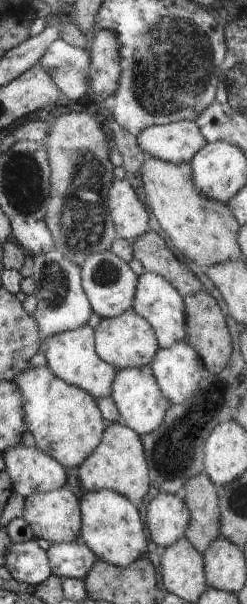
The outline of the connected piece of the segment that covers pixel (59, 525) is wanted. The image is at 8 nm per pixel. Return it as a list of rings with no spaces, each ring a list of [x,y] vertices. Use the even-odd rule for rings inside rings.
[[[68,484],[57,491],[35,493],[24,499],[23,519],[31,526],[35,538],[47,539],[49,543],[75,543],[80,541],[82,515],[78,498]]]

